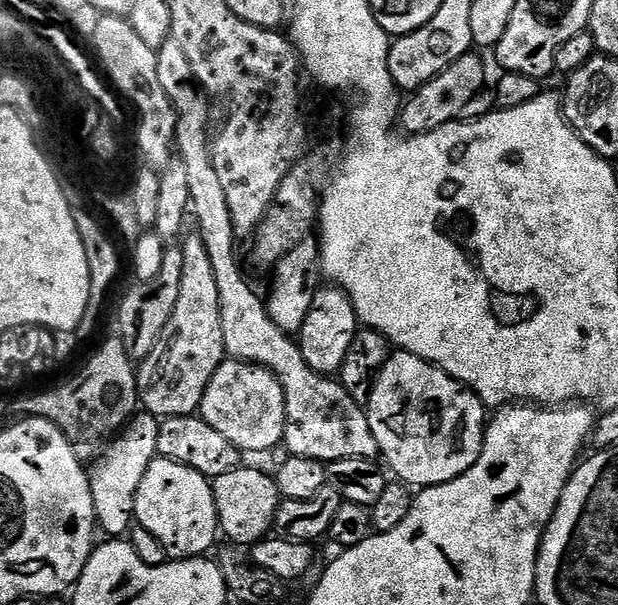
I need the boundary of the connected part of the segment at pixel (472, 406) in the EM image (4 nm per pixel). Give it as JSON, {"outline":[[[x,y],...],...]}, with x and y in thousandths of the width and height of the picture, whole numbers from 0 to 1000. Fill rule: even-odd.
{"outline":[[[634,582],[613,610],[602,635],[591,674],[604,724],[613,736],[618,759],[633,767],[631,780],[641,782],[647,797],[665,805],[689,805],[727,798],[744,788],[765,765],[772,765],[782,737],[785,671],[782,661],[756,638],[733,626],[717,610],[697,603],[667,583]]]}

